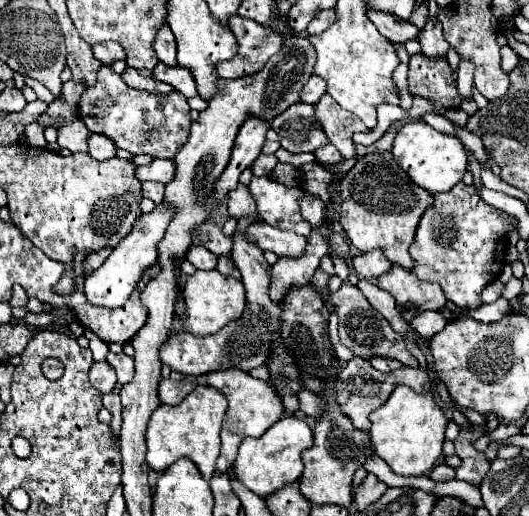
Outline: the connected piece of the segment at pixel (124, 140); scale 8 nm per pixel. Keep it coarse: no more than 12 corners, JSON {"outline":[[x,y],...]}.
{"outline":[[108,65],[78,117],[132,155],[176,157],[182,93],[132,89]]}

